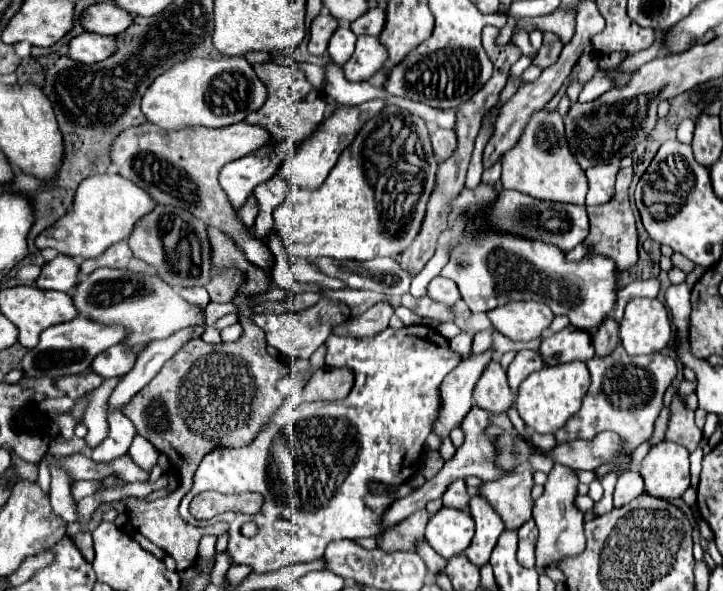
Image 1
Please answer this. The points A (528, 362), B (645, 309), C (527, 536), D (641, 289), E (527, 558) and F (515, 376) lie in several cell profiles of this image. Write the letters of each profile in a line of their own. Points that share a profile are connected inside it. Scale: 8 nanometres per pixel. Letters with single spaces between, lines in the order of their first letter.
A F
B
C E
D

